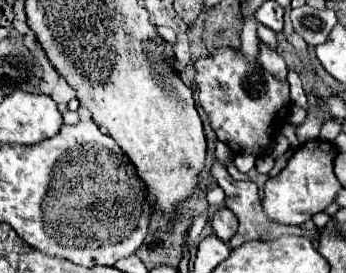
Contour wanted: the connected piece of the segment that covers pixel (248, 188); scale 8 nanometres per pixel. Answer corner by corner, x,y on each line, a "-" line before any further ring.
218,160
214,162
214,166
212,166
212,176
216,178
216,182
218,182
218,186
226,192
226,208
230,208
234,214
236,214
236,218
240,220
240,228
238,228
238,232
234,234
234,238
228,242
230,244
230,248
236,248
236,246
240,246
242,242
246,242
246,240
272,240
272,238
276,238
276,236
282,236
282,234
304,234
304,236
308,236
308,238
316,238
318,240
318,232
316,234
312,234
312,232
308,232
308,230
304,230
304,228
300,228
300,226
286,226
286,224
280,224
280,222
272,222
270,218
266,218
266,214
264,214
264,210
262,210
262,202
260,202
260,198
258,198
258,186
254,184
254,182
236,182
228,172
226,172
226,168
222,166
222,164
218,164

